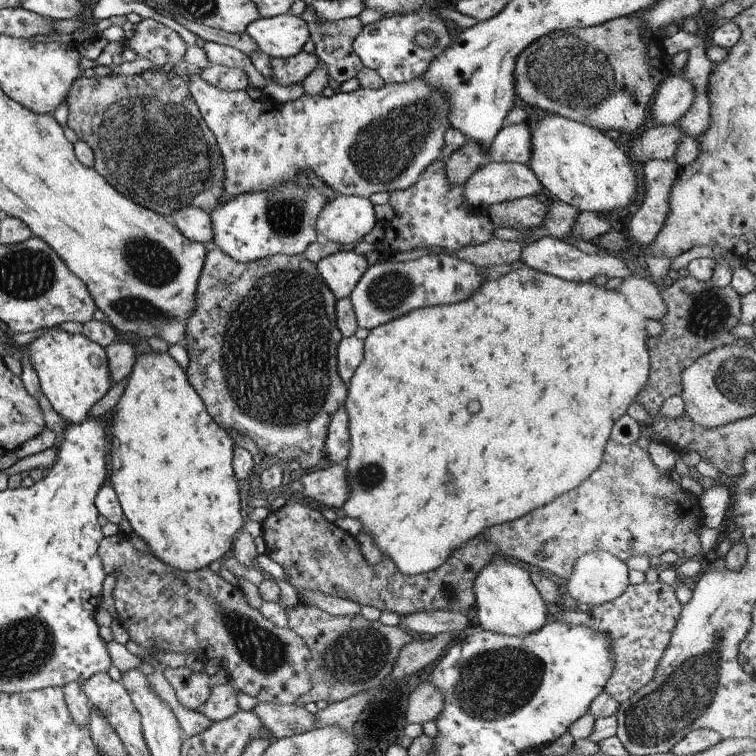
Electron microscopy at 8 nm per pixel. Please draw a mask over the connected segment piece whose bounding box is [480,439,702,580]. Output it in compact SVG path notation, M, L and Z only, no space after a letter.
M607 439L599 466L579 486L555 496L553 502L543 504L541 508L535 508L515 520L484 528L480 534L487 542L495 544L495 548L499 548L501 556L513 556L521 562L567 580L573 570L573 564L585 552L608 552L623 562L630 556L660 556L667 550L675 552L679 561L700 554L695 528L702 524L701 514L699 513L697 518L693 516L691 534L692 504L698 504L697 497L689 497L689 493L681 489L670 475L663 476L659 470L655 470L648 452L639 448L636 443L620 445Z

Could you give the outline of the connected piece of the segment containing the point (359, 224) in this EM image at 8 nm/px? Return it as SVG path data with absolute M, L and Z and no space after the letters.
M339 195L322 206L314 223L319 240L340 246L360 242L376 222L373 204L367 198Z

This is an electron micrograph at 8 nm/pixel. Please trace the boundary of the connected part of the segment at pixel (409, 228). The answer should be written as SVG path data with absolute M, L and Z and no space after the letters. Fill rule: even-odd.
M444 159L435 160L423 168L415 184L403 190L389 192L388 202L393 209L393 216L384 224L383 238L378 243L381 253L405 252L413 249L431 248L447 251L483 244L493 238L493 222L482 212L473 212L469 202L463 202L463 185L449 184L445 176ZM423 238L425 240L423 244Z

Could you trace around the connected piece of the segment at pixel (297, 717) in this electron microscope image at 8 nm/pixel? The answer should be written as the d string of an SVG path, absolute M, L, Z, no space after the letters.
M257 702L251 712L270 730L275 739L310 731L315 725L314 714L295 704Z

